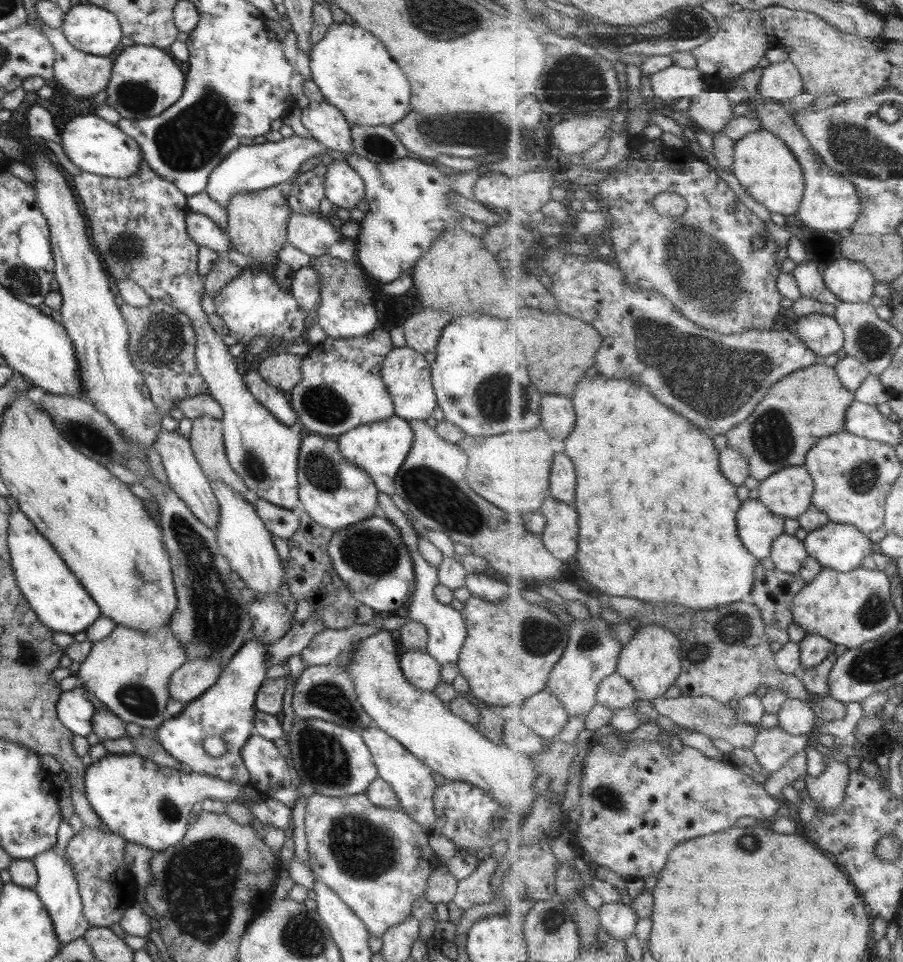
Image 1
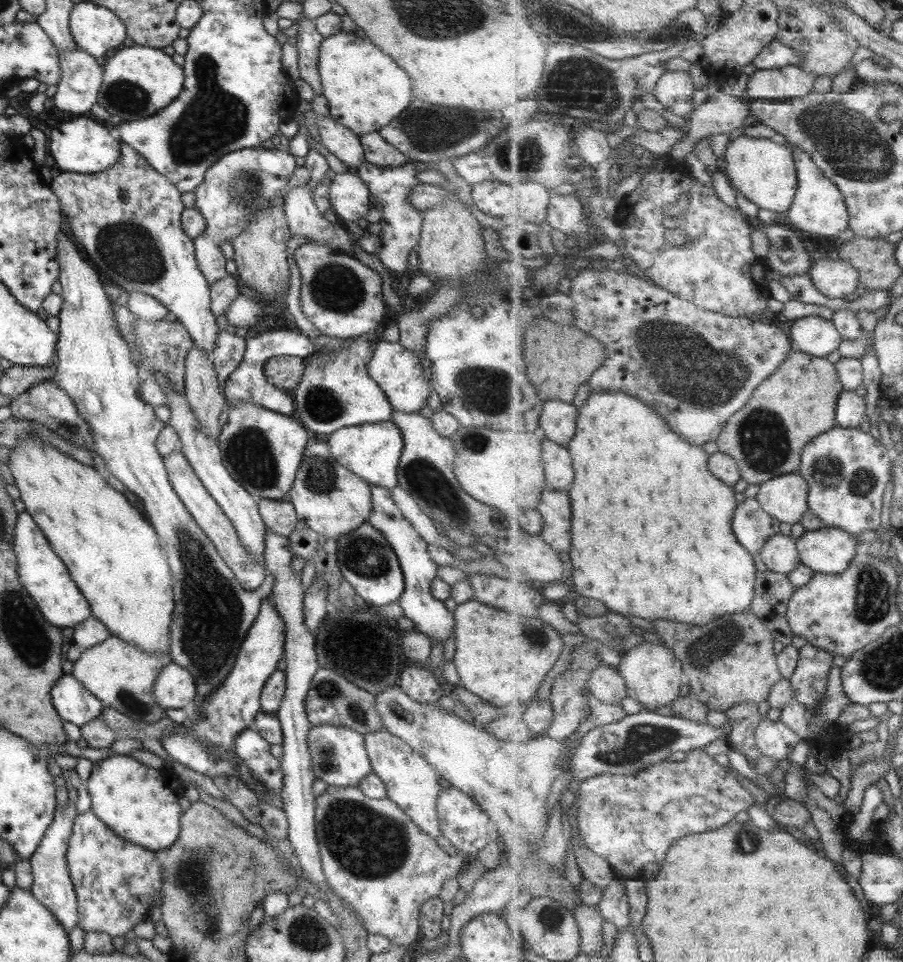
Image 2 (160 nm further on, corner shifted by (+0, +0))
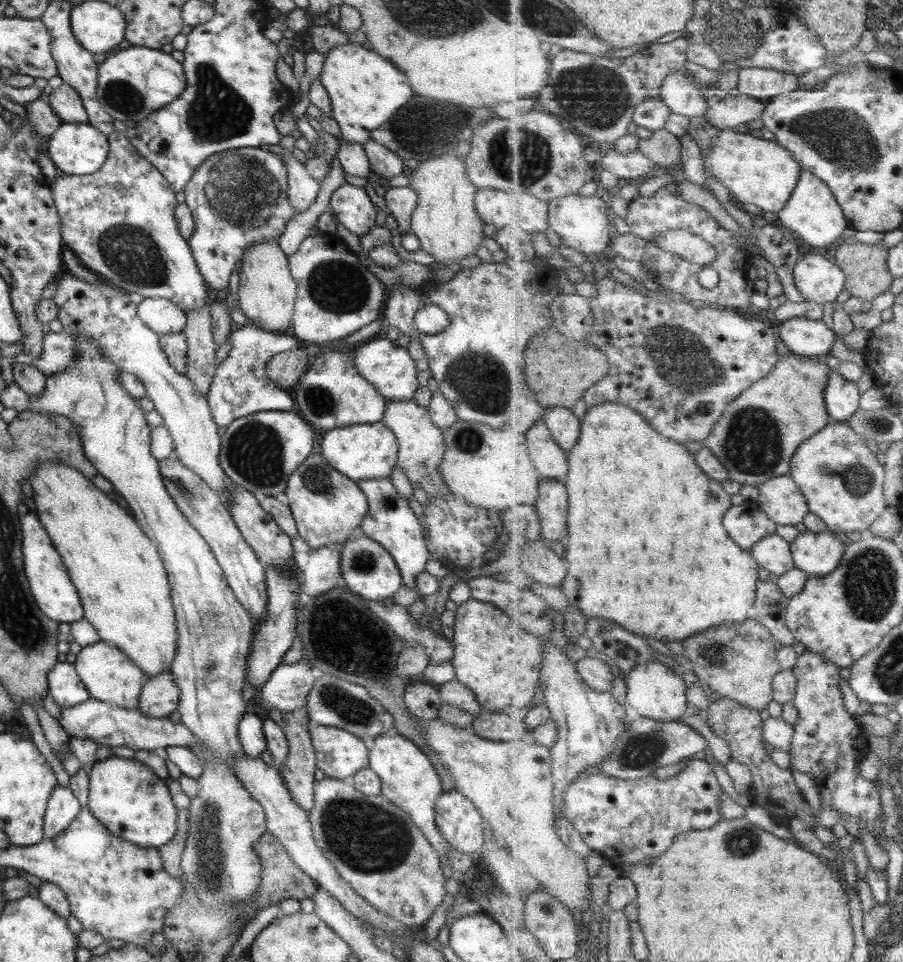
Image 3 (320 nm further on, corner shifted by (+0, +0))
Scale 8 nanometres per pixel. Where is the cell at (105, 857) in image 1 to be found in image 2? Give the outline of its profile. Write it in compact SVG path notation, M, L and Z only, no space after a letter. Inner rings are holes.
M90 811L78 814L72 824L65 852L65 863L76 895L78 914L76 925L84 932L104 932L110 938L123 936L125 932L133 930L136 924L148 918L153 908L159 907L151 897L153 893L161 892L160 864L155 860L153 851L140 848L117 837Z

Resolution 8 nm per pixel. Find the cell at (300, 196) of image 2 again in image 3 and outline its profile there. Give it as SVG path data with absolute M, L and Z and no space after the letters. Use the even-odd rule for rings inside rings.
M283 150L279 157L286 170L287 198L292 210L295 210L297 214L305 210L316 199L320 185L309 176L304 163L295 159L291 152Z

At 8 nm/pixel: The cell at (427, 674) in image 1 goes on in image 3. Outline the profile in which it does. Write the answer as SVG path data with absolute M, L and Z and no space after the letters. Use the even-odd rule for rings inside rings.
M420 679L406 683L404 705L411 716L418 720L431 720L438 716L441 700L437 688Z

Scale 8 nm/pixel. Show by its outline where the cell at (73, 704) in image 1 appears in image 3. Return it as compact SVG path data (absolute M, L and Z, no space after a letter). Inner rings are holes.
M55 663L46 674L47 690L59 707L72 707L89 699L89 693L77 676L73 664Z

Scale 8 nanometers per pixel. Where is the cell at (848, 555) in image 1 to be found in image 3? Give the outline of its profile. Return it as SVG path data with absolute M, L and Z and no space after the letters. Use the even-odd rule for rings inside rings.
M806 530L790 543L795 566L810 575L826 575L836 571L844 558L846 542L842 535L831 530Z

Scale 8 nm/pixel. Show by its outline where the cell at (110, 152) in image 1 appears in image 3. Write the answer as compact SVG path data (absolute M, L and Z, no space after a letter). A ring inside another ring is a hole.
M61 122L47 141L46 154L60 174L93 174L105 162L107 153L107 136L87 123Z

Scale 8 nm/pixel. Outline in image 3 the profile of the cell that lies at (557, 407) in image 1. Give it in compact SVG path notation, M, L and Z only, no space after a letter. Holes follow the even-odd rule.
M551 407L545 410L543 417L557 444L569 454L579 442L581 420L567 408Z

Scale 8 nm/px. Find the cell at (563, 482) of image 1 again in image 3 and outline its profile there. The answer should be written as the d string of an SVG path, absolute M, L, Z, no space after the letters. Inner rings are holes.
M544 419L537 421L525 433L529 454L541 475L545 479L567 481L570 470L568 455L557 444Z

